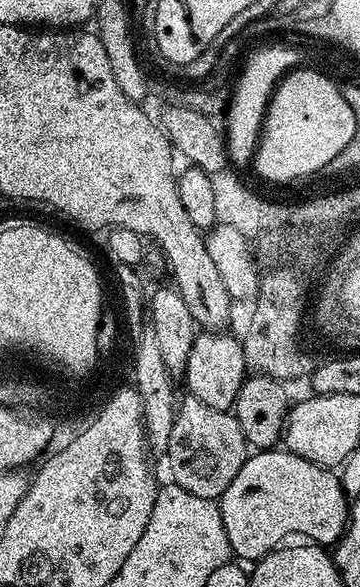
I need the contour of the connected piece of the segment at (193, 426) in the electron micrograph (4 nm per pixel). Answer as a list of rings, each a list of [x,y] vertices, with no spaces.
[[[188,395],[182,397],[176,406],[177,414],[169,436],[168,476],[191,495],[219,499],[223,491],[231,487],[231,479],[239,475],[239,467],[243,467],[246,457],[250,456],[251,446],[230,410],[207,407],[207,403]]]

